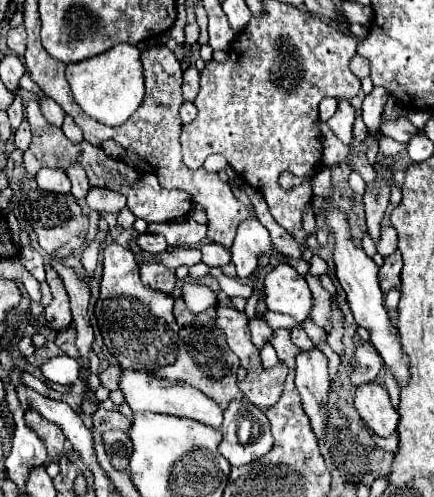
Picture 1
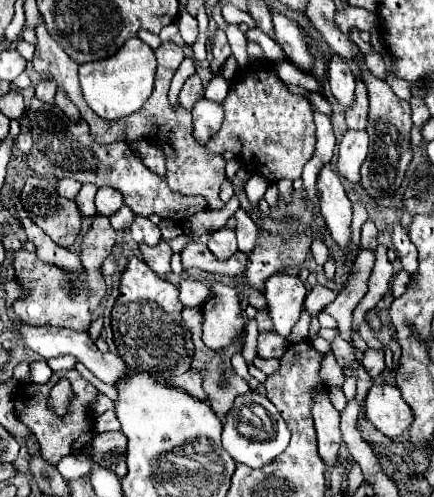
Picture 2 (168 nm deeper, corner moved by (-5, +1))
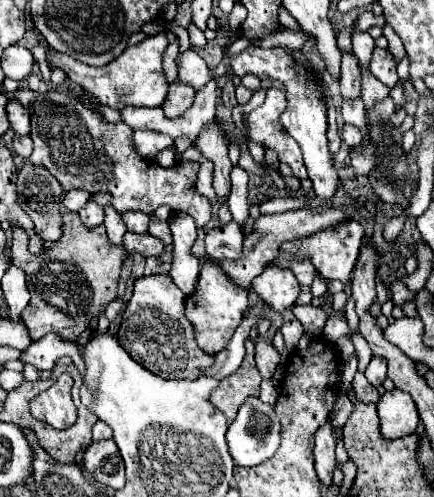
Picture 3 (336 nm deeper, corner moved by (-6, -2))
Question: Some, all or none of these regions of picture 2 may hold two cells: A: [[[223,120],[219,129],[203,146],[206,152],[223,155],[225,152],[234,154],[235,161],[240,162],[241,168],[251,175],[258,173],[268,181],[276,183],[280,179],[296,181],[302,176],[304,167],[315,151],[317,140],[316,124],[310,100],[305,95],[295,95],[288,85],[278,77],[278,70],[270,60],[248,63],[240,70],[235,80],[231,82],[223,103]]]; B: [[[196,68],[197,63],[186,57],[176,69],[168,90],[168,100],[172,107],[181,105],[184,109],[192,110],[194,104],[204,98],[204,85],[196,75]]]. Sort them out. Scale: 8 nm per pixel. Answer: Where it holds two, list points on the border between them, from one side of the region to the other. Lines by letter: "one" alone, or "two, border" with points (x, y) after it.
A: one
B: two, border (195, 74), (192, 74), (183, 83), (178, 92), (179, 104)

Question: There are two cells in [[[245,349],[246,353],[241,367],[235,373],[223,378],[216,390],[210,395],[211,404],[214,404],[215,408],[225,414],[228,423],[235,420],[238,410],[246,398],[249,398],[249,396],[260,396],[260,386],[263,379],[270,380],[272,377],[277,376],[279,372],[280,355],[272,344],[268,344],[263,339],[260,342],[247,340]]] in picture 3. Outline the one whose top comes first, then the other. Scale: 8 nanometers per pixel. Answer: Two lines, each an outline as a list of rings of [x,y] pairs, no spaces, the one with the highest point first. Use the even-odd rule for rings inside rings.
[[[263,339],[256,343],[256,368],[259,369],[260,376],[265,380],[270,380],[272,377],[277,376],[278,367],[280,366],[279,352],[268,344]]]
[[[245,342],[246,353],[241,367],[235,373],[223,378],[216,390],[210,395],[210,402],[215,408],[225,414],[228,423],[235,420],[239,408],[249,396],[260,396],[260,386],[263,377],[256,368],[256,343]]]

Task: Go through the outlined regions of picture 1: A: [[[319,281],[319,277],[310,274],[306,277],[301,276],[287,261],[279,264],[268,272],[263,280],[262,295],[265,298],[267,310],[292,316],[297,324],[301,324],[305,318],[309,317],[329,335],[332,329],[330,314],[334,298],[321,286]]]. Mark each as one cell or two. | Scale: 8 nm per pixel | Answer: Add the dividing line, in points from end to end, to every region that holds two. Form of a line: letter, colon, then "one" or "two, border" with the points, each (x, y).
A: two, border (306, 277), (306, 284), (312, 296), (312, 305), (308, 316)

